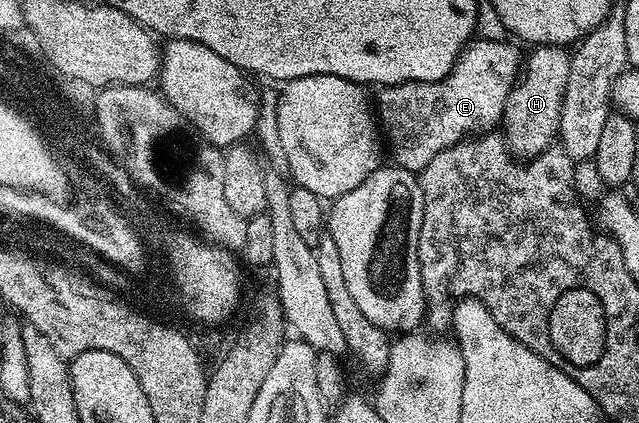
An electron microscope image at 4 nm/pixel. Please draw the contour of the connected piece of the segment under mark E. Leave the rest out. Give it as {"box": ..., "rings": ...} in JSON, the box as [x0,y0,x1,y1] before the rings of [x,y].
{"box":[375,38,523,174],"rings":[[[474,38],[465,45],[457,57],[455,66],[439,82],[411,82],[405,84],[387,84],[375,96],[375,113],[384,139],[387,141],[387,152],[393,155],[392,163],[399,168],[417,174],[422,168],[443,150],[455,146],[460,140],[474,134],[484,134],[496,129],[502,123],[505,114],[505,103],[509,92],[517,85],[523,71],[523,52],[508,39],[487,40]]]}

